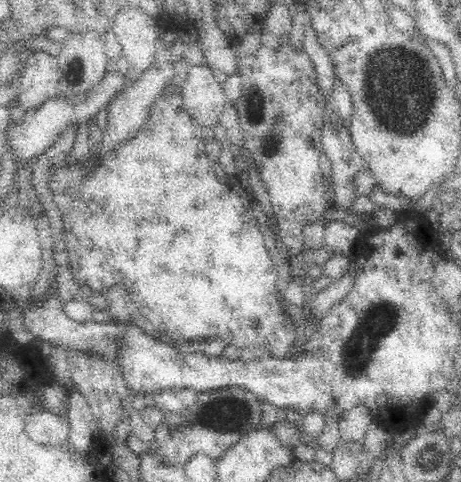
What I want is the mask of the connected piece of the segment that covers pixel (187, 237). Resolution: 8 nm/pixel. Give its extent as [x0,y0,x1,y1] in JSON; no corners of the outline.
[49,81,296,356]

